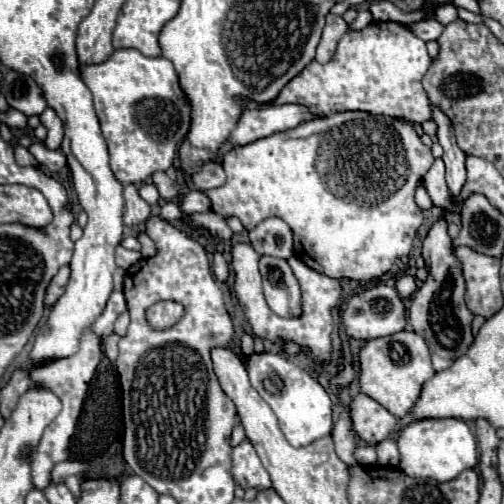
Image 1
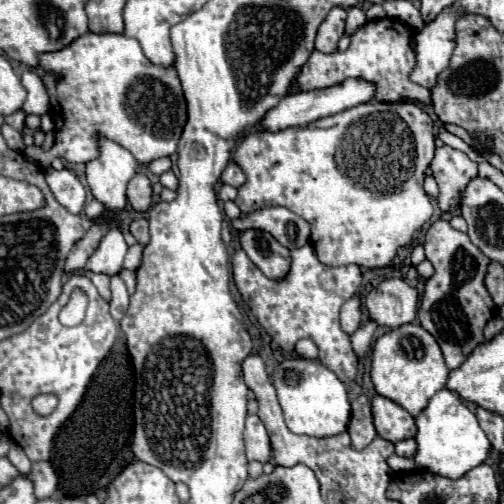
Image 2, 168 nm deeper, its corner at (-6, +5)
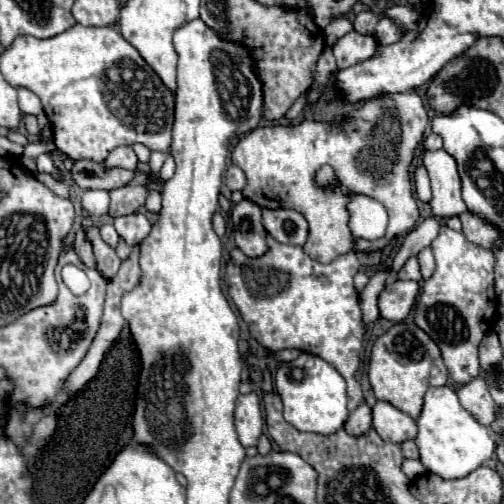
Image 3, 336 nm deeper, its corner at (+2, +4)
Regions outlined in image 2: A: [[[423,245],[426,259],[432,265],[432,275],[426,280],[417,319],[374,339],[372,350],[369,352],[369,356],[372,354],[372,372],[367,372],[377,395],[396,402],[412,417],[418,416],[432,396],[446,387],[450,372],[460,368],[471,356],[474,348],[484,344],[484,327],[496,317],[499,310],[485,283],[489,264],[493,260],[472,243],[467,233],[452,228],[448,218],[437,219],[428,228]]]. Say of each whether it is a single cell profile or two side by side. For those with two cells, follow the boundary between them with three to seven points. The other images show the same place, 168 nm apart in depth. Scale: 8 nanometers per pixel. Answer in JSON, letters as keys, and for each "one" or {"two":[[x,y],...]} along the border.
{"A":{"two":[[416,319],[439,346],[444,362],[450,371]]}}

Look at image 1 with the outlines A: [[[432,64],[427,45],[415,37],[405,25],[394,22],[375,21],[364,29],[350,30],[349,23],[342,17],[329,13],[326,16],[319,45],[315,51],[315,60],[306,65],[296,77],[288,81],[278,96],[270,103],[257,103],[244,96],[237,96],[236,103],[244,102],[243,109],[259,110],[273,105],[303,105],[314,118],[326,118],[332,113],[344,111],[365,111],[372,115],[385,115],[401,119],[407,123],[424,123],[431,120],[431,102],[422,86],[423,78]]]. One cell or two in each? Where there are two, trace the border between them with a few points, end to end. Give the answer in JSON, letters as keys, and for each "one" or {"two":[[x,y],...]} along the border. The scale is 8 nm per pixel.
{"A":{"two":[[351,30],[337,43],[334,54],[326,62],[319,63],[314,60]]}}

